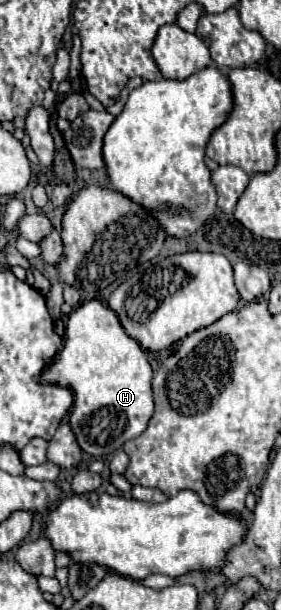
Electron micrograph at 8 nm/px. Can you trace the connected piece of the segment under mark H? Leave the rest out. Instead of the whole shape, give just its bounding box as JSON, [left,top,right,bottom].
[42,300,154,458]

